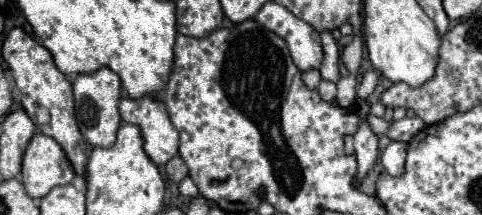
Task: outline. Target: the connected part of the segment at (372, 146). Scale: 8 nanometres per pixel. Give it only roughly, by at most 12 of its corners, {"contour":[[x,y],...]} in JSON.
{"contour":[[360,124],[354,134],[358,172],[354,186],[370,172],[378,158],[378,136]]}

